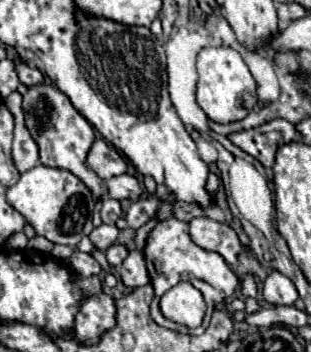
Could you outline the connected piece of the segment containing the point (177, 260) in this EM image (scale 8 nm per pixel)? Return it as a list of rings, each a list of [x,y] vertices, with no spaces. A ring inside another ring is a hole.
[[[169,217],[165,221],[159,221],[153,231],[149,233],[147,237],[147,243],[145,243],[145,249],[143,249],[143,255],[145,255],[145,261],[147,261],[147,271],[149,271],[149,277],[151,277],[151,285],[155,289],[155,297],[151,301],[151,317],[157,325],[161,327],[167,327],[167,329],[173,329],[173,331],[179,331],[179,333],[189,333],[189,335],[201,335],[207,325],[209,325],[209,319],[211,319],[211,313],[213,309],[221,309],[225,299],[233,295],[233,291],[237,289],[239,285],[239,279],[237,275],[231,271],[231,267],[225,263],[225,259],[215,253],[215,251],[205,251],[201,249],[199,245],[195,245],[191,241],[191,235],[189,235],[189,225],[175,219],[175,217]],[[181,281],[189,281],[195,289],[201,291],[203,299],[205,299],[205,305],[207,305],[207,313],[205,313],[205,319],[203,323],[197,327],[197,329],[189,329],[185,325],[177,325],[175,321],[169,321],[161,315],[159,311],[159,297],[175,287],[177,283]]]

